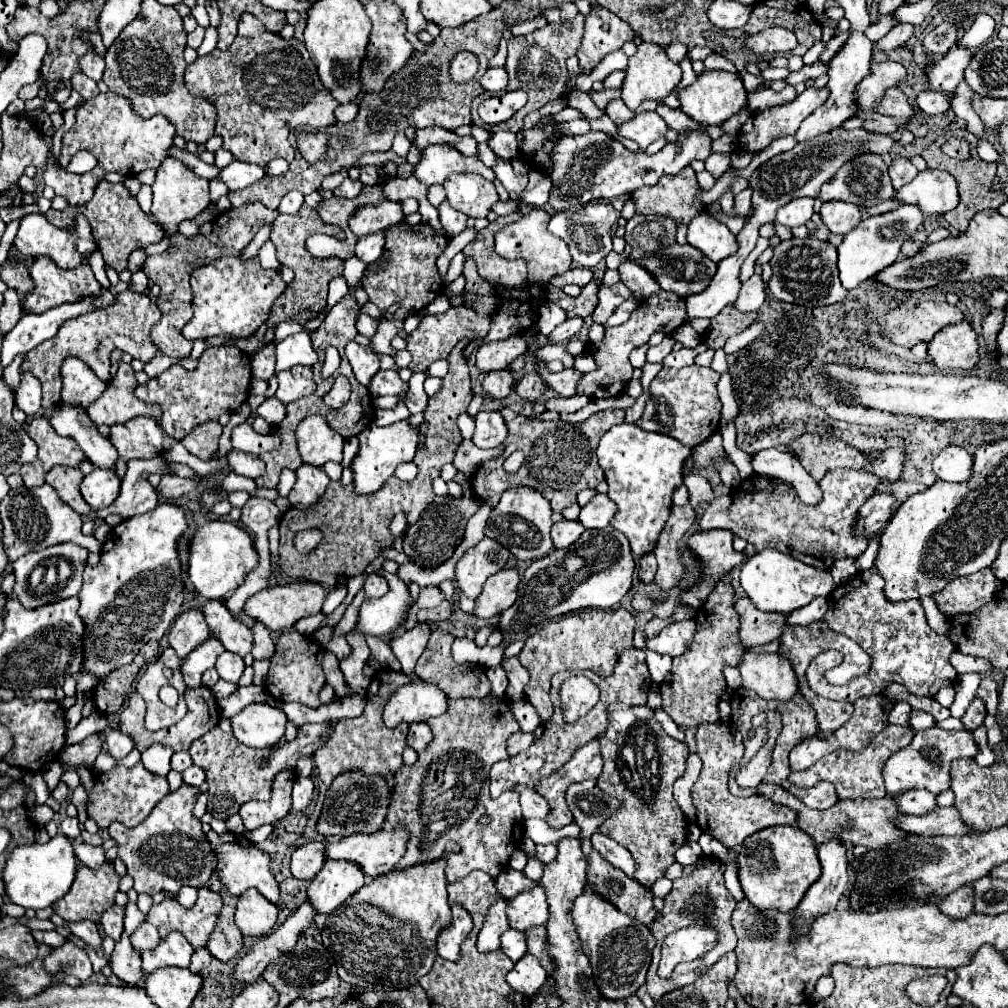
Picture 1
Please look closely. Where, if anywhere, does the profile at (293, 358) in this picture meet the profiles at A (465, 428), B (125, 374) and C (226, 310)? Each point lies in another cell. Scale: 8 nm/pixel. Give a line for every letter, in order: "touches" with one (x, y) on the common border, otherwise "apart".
A: apart
B: apart
C: apart

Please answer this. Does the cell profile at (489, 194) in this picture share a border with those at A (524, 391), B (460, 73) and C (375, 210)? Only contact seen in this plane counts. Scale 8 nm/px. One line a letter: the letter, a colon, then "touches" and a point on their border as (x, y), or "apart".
A: apart
B: apart
C: apart

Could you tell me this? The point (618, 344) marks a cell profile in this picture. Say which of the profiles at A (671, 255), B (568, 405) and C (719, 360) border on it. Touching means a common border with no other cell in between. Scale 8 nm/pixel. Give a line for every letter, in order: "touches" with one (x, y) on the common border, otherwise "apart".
A: touches (673, 293)
B: touches (584, 395)
C: apart

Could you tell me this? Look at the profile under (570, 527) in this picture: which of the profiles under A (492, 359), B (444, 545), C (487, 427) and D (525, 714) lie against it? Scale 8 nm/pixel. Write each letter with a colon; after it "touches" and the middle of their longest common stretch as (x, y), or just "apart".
A: apart
B: apart
C: apart
D: apart

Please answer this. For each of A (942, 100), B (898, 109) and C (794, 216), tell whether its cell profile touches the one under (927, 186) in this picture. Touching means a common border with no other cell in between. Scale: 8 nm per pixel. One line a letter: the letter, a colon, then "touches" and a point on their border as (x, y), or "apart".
A: apart
B: apart
C: apart

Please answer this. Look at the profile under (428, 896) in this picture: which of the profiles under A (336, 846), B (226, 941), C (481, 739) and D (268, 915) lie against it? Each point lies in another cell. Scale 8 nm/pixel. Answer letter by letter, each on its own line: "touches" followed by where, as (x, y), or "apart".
A: touches (381, 874)
B: apart
C: touches (421, 862)
D: apart

